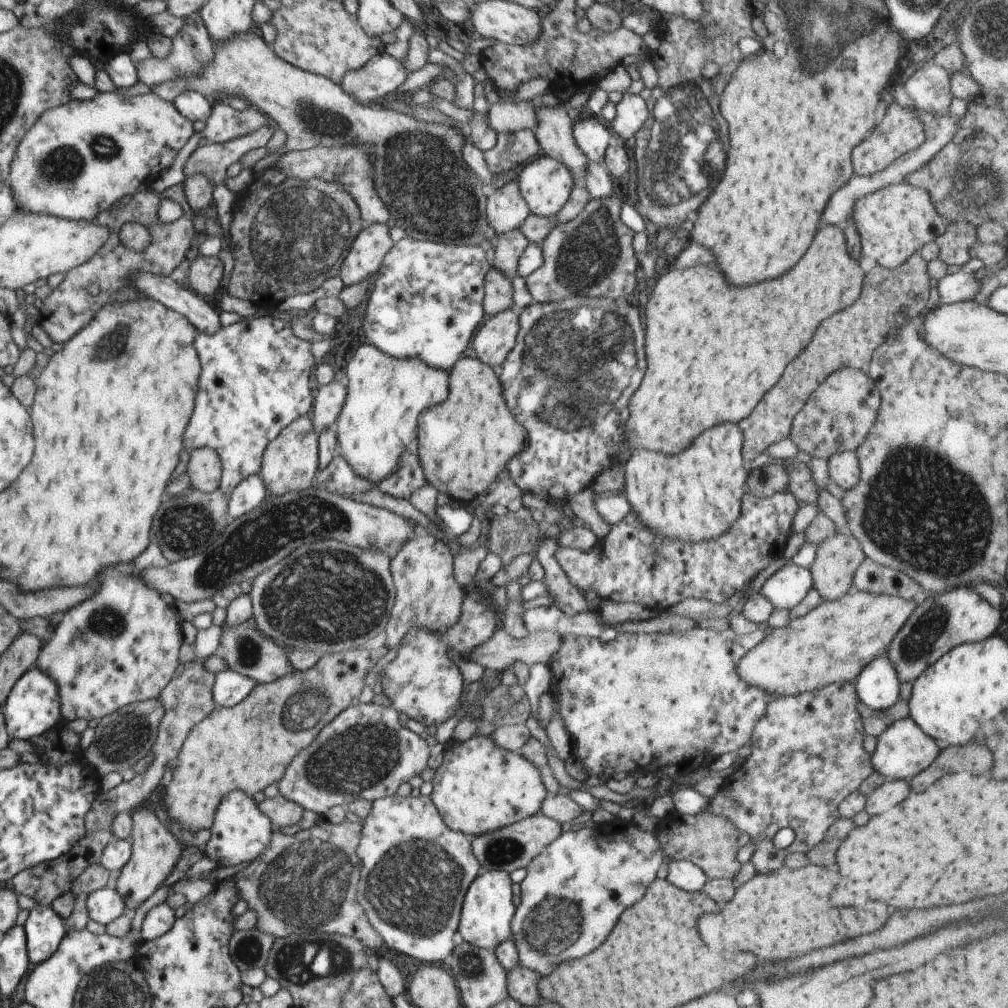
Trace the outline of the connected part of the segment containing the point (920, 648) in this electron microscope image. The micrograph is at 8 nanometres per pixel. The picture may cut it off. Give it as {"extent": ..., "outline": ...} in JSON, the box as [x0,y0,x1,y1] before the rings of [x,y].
{"extent":[887,585,1002,684],"outline":[[[962,585],[954,587],[946,592],[938,594],[927,594],[925,600],[921,600],[916,604],[914,612],[910,618],[906,620],[904,626],[894,635],[893,641],[887,652],[891,663],[895,666],[901,684],[903,682],[914,682],[931,664],[934,664],[939,658],[942,658],[951,648],[958,645],[976,642],[991,637],[998,630],[998,626],[1002,624],[1002,610],[995,608],[992,604],[982,599],[973,586]]]}

